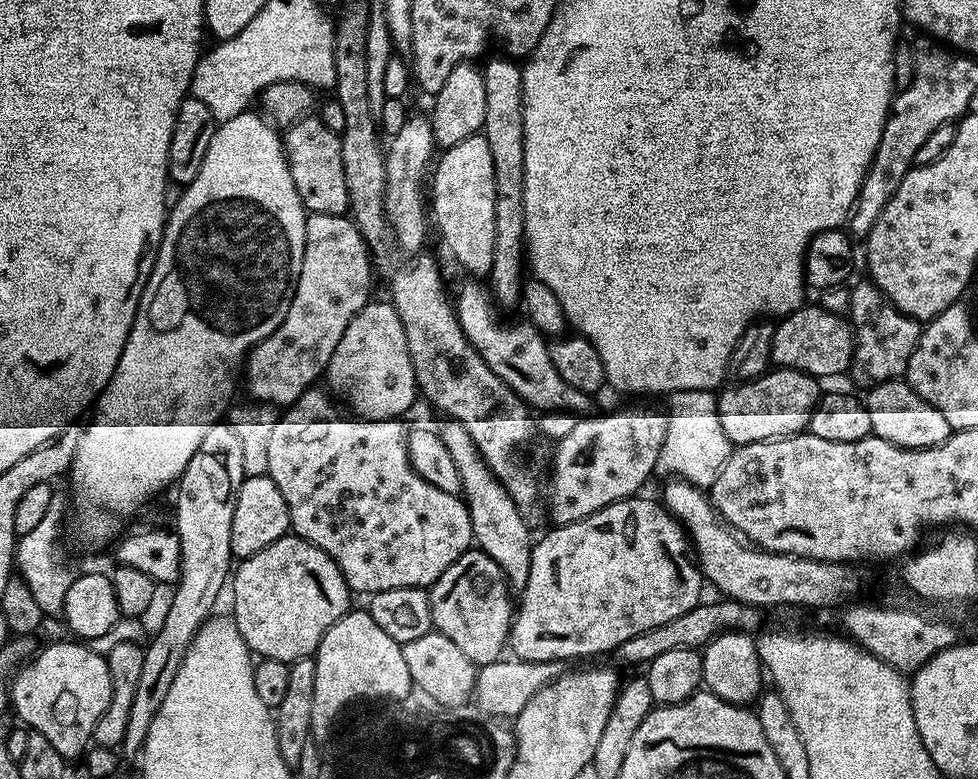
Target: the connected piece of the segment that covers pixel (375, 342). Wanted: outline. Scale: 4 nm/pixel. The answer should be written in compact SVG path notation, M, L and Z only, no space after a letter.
M369 302L346 326L326 369L327 387L341 392L357 417L394 420L403 417L418 400L416 375L406 346L406 330L391 303Z

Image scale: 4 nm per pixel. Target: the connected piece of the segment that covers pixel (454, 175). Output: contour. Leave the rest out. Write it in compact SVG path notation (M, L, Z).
M477 134L466 138L462 142L458 142L458 146L453 148L443 149L442 155L444 156L435 161L434 171L430 176L430 216L434 221L434 228L440 231L440 236L444 239L446 247L452 251L452 256L465 268L468 272L473 272L473 277L484 278L487 277L490 266L494 262L494 158L490 158L490 146L486 142L486 138L482 134Z

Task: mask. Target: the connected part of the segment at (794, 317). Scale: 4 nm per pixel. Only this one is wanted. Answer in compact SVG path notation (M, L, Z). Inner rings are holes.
M801 306L795 312L789 312L775 325L771 363L782 368L794 368L817 378L847 373L852 362L852 324L843 315L828 312L821 306L808 307Z

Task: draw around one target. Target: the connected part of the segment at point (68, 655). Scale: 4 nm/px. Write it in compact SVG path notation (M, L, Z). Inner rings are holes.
M72 643L76 644L41 647L11 677L10 685L10 704L25 720L21 721L31 731L41 732L46 742L65 758L79 757L89 747L98 718L102 718L112 693L107 659L87 643Z

